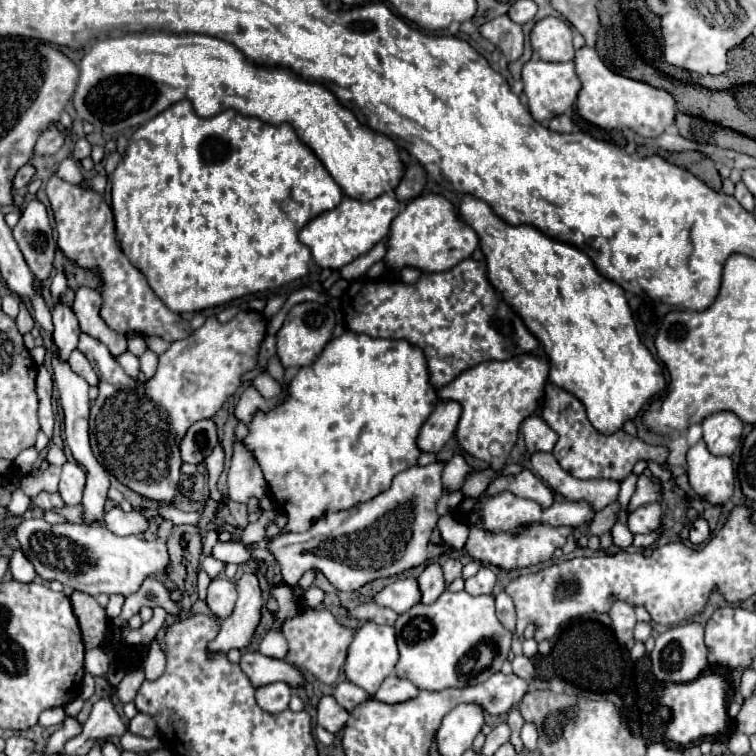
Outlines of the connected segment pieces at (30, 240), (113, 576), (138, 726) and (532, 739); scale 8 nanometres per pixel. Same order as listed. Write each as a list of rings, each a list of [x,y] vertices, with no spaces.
[[[33,199],[21,213],[19,223],[13,227],[13,237],[37,281],[45,281],[53,271],[55,237],[49,225],[47,209],[41,201]]]
[[[29,517],[13,529],[13,535],[17,537],[23,555],[33,563],[41,579],[61,581],[65,589],[83,591],[87,595],[131,595],[137,591],[143,579],[167,569],[169,555],[165,543],[171,529],[173,521],[165,519],[155,541],[141,541],[139,537],[119,537],[99,523],[49,525],[41,517]]]
[[[137,713],[131,723],[129,723],[129,731],[141,737],[153,737],[157,733],[157,725],[153,721],[153,717],[145,715],[145,713]]]
[[[525,723],[521,727],[521,741],[523,741],[523,747],[527,751],[537,749],[537,727],[533,727],[533,723]]]

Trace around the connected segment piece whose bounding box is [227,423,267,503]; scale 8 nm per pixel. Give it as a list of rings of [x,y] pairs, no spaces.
[[[239,423],[235,429],[235,447],[233,447],[233,459],[229,467],[229,479],[227,479],[229,497],[237,503],[247,503],[251,497],[261,501],[267,495],[265,479],[253,455],[245,451],[241,443],[243,437],[245,437],[245,423]]]

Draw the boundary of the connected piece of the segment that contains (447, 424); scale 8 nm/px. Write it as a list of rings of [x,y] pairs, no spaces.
[[[439,403],[423,423],[417,437],[417,447],[425,453],[439,453],[441,447],[453,437],[459,417],[461,407],[457,407],[457,403]]]

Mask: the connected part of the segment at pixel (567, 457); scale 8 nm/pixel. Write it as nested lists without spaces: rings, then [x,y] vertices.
[[[553,383],[545,385],[543,393],[543,407],[541,407],[541,417],[547,421],[547,425],[557,433],[557,443],[553,447],[553,457],[557,463],[571,473],[577,479],[615,479],[623,481],[633,465],[641,459],[651,459],[657,463],[665,463],[667,459],[667,449],[665,447],[653,447],[643,443],[641,439],[627,435],[625,431],[615,431],[613,435],[603,435],[599,433],[587,419],[583,403],[571,395],[565,389],[559,389]]]

